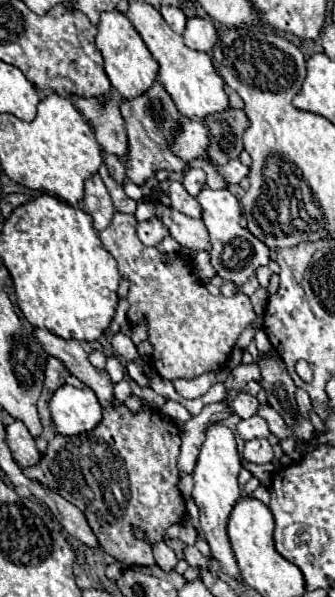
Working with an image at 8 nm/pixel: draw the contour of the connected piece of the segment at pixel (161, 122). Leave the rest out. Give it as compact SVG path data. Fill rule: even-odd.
M155 82L141 98L133 100L123 100L121 102L121 114L125 118L125 128L127 128L127 138L129 138L129 160L125 162L127 168L127 178L133 180L137 186L143 186L145 180L153 178L155 172L167 168L173 172L185 172L187 164L173 156L167 148L169 138L173 138L179 122L179 112L171 100L171 96L161 88L159 82Z

